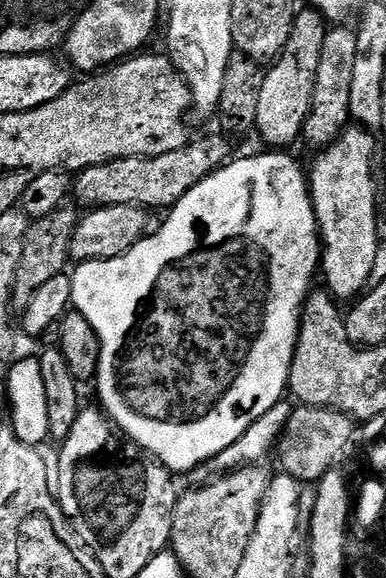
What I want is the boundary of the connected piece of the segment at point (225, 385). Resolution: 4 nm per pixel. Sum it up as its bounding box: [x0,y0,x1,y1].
[71,152,322,475]

